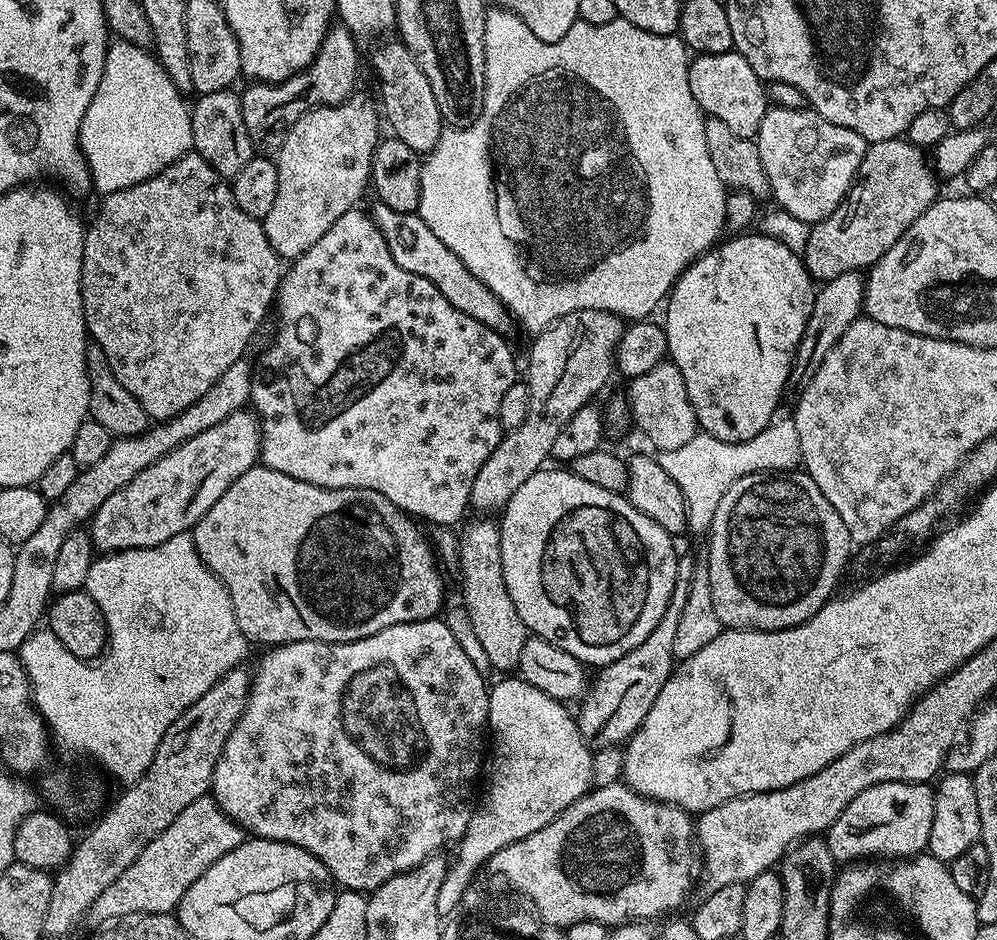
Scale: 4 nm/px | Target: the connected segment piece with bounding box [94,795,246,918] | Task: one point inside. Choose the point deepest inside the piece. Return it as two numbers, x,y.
157,881

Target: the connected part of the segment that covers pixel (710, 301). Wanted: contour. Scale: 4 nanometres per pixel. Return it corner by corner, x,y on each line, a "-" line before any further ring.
740,234
740,237
737,240
728,240
725,239
723,242
717,243
715,246
708,249
707,252
704,253
703,256
700,256
696,260
692,261
692,265
690,265
683,273
676,279
675,284
672,286
671,292
668,293
666,297
666,307
663,309
664,312
664,320
662,319
662,327
664,333
666,334
666,338
668,339
668,356
670,357
671,363
674,363
678,366
678,370
682,370
682,382
686,382
686,394
690,398
690,406
694,406
694,414
696,415
696,423
699,425
703,431
708,432
714,438
722,438
722,442
734,442
737,444
738,442
742,442
743,440
749,440
750,438
754,438
758,435
759,432
762,431
767,424
771,424
774,415
776,413
776,407
780,404
780,395
783,392
786,392
788,388
788,375
790,374
790,370
792,369
792,363
794,362
794,358
796,357
796,351
798,350
798,342
802,342
802,334
806,330
806,322
810,318
810,310
814,306
814,298
816,297
816,288
814,287
814,281
812,276
808,273
808,267
804,265
803,259
797,253
791,252
782,242
778,242
773,238
773,236
769,236
767,234
761,234
761,236
744,236
748,234

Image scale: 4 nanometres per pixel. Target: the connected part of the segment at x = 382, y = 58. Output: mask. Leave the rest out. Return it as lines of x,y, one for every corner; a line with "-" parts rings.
393,38
373,50
372,68
380,83
378,104
382,109
383,119
392,123
391,135
406,142
406,146
410,146
410,150
417,154
427,153
440,137
442,121
438,102
434,102
434,90
430,90
430,82
426,79
426,74
422,74
422,66
418,66
416,56
410,54
403,40

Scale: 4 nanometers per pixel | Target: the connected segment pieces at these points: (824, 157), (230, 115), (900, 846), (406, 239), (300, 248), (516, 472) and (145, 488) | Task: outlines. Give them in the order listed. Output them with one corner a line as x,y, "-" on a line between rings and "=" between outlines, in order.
808,106
769,107
754,139
762,158
762,170
766,170
771,199
776,199
783,211
802,218
809,226
838,210
856,181
858,166
869,146
862,134
854,134
854,130
822,118
=
223,88
217,92
206,92
199,97
200,101
191,105
192,114
192,147
216,173
224,180
231,182
242,171
242,166
250,162
254,155
252,139
246,130
242,118
240,92
232,88
=
882,782
878,786
870,786
870,790
862,790
842,814
832,823
826,833
826,839
832,855
837,858
860,858
865,852
865,857
880,858
887,852
908,852
904,854
920,854
928,847
930,838
930,826
934,826
934,802
935,791
928,784
907,784
906,782
=
376,202
370,208
370,218
376,226
382,238
386,238
386,246
402,266
402,270
410,270
410,274
418,274
418,278
426,278
436,289
458,310
462,310
470,318
485,324
487,328
503,329
503,324
510,320
510,313
493,292
489,292
479,280
475,279
463,264
434,238
430,226
422,222
422,218
416,212
399,212
390,210
390,206
=
353,94
344,100
341,104
329,104
318,108
312,108
298,120
298,122
290,126
290,130
286,134
286,138
282,142
279,152
275,153
276,169
278,170
278,195
274,198
274,207
270,209
270,214
266,214
263,218
264,229
266,230
266,238
270,238
270,246
280,256
281,261
292,262
304,255
310,250
310,246
314,246
314,242
318,242
322,238
322,234
326,234
326,230
330,230
330,226
334,226
334,222
342,216
342,214
351,211
360,196
367,189
371,179
372,156
376,145
379,144
380,128
382,116
378,111
378,104
375,99
372,100
368,96
359,96
=
582,310
581,312
571,312
566,314
555,324
544,329
535,337
532,349
528,352
528,377
526,383
530,390
530,414
522,426
518,426
512,432
504,432
500,438
500,445
482,462
482,470
478,470
478,478
474,478
472,487
472,498
470,501
473,509
477,508
480,514
492,514
495,510
503,510
514,498
514,490
530,478
530,474
540,471
549,463
554,441
558,438
558,433
582,406
593,403
596,395
608,384
608,379
614,376
614,365
616,362
616,347
623,334
625,325
620,317
611,316
608,312
598,310
=
241,410
182,442
102,502
90,520
93,545
104,554
124,552
127,548
153,548
183,532
191,533
228,487
246,470
257,467
261,435
261,421
251,411

